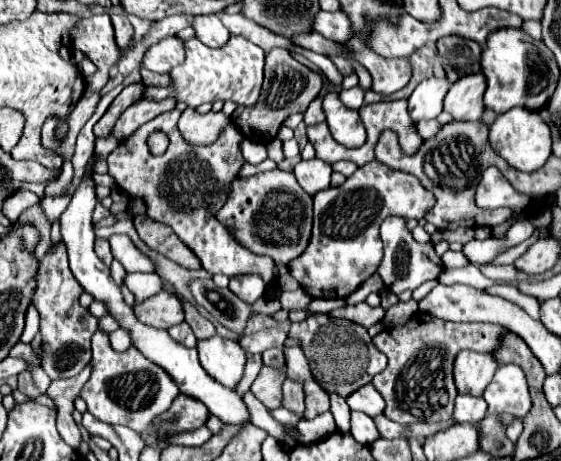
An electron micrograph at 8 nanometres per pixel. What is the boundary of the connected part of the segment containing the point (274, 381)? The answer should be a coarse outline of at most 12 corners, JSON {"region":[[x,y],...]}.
{"region":[[262,368],[250,391],[269,410],[282,405],[286,372]]}

